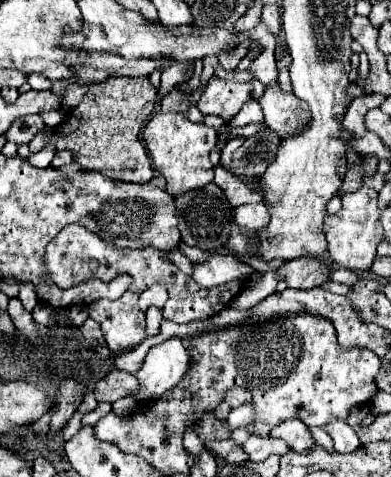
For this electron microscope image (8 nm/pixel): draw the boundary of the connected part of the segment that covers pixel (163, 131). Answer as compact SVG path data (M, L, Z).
M158 111L148 119L142 137L144 137L144 147L154 167L166 179L166 191L172 197L178 197L192 189L202 189L214 179L214 165L210 163L210 151L216 145L218 137L216 129L206 127L204 123L192 123L182 113Z

